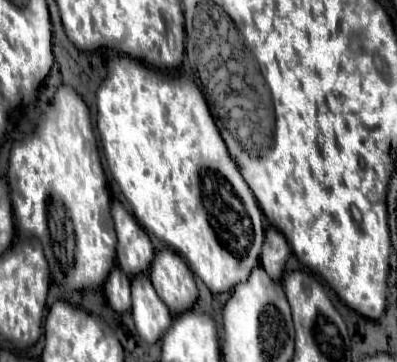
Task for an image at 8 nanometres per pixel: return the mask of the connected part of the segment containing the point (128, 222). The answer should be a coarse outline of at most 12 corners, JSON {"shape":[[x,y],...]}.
{"shape":[[112,203],[118,265],[130,277],[154,259],[148,233],[120,203]]}

